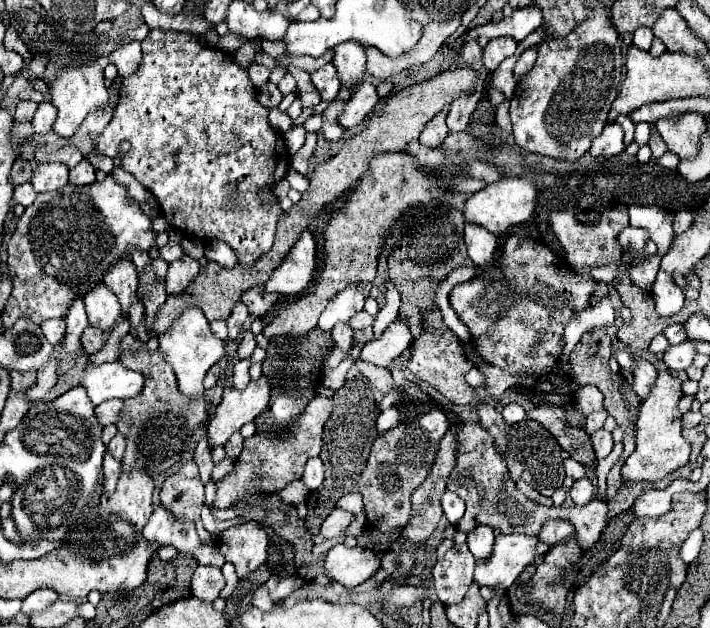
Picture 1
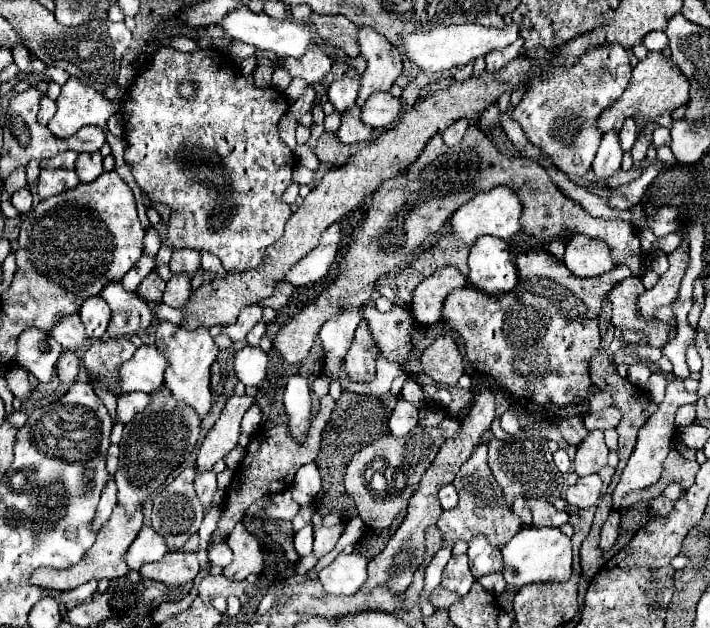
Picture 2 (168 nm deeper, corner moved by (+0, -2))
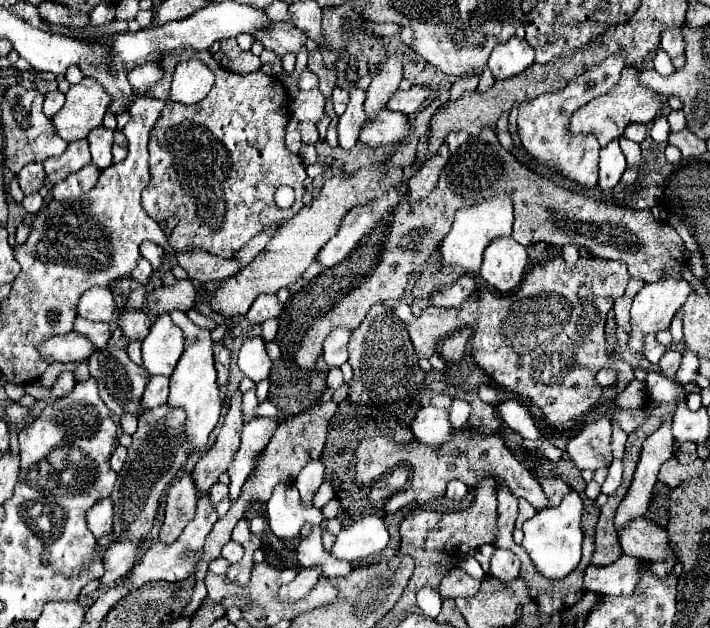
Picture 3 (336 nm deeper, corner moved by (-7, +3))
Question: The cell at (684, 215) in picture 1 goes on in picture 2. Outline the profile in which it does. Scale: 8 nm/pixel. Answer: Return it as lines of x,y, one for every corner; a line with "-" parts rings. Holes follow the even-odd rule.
666,234
662,238
658,238
658,248
666,254
672,254
676,248
680,246
680,234

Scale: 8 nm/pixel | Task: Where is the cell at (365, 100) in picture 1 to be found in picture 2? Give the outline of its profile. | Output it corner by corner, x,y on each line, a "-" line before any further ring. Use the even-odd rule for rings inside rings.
374,92
366,100
366,104
362,106
360,118
362,118
362,122
366,122
370,126
386,128
386,126
390,126
396,120
400,110
402,110
400,98
394,98
388,92

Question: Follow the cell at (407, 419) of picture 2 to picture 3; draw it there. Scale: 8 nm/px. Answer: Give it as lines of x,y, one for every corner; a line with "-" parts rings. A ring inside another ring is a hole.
427,405
427,407
421,407
413,417
411,431
419,441
427,445
441,445
441,443
447,443
453,427
449,423
445,409

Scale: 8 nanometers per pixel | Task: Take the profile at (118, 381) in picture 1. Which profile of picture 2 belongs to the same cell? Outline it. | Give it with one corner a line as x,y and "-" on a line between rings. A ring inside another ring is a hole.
156,344
140,346
136,354
120,366
120,392
154,392
164,384
168,360
158,352

